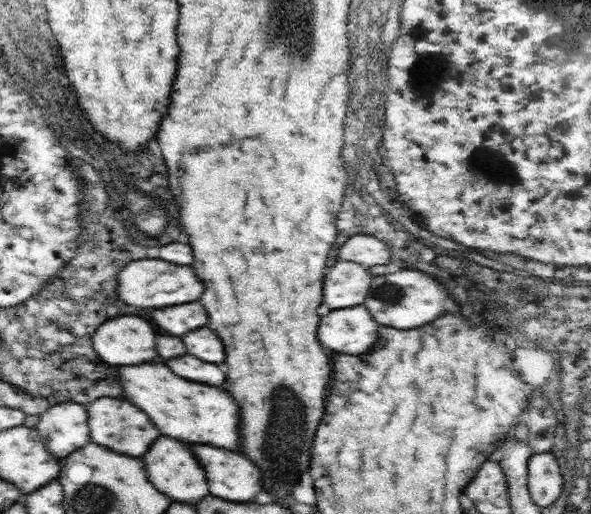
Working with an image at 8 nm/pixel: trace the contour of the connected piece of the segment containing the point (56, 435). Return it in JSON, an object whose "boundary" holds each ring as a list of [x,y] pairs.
{"boundary":[[[68,401],[50,406],[39,415],[40,423],[35,429],[54,457],[61,460],[90,442],[86,409],[84,405]]]}

